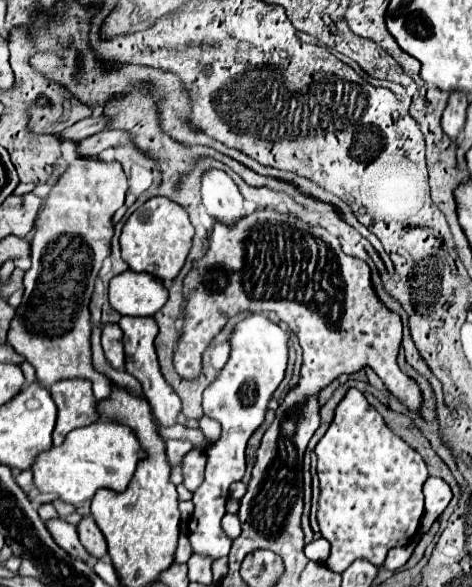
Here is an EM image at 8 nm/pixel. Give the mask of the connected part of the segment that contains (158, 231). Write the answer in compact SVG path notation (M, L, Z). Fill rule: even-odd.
M153 197L125 221L119 237L121 257L133 271L145 271L163 281L173 281L185 263L191 239L193 225L189 223L185 209L167 197Z

